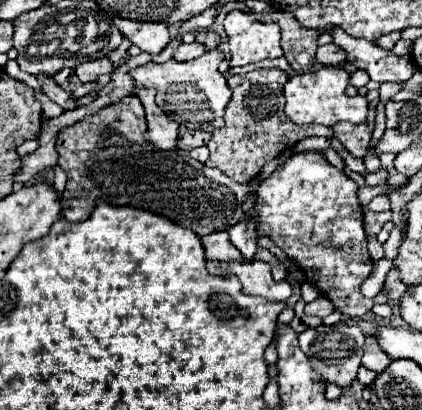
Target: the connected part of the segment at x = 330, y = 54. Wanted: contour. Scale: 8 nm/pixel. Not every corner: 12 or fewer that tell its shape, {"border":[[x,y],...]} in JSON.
{"border":[[336,44],[318,48],[316,62],[344,64],[346,52]]}

